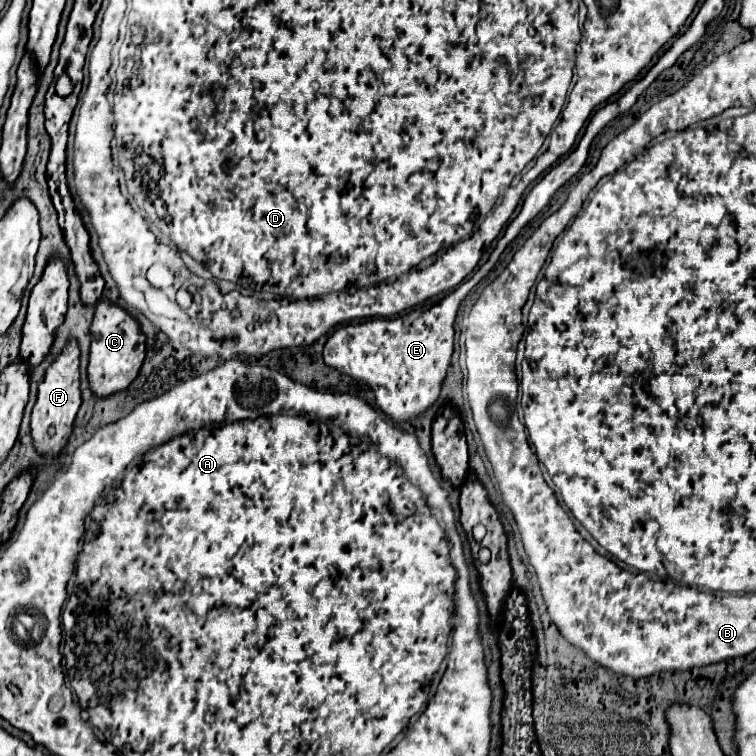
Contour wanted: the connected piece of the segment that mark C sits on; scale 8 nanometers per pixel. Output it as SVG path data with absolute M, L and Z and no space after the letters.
M102 298L96 306L96 316L90 326L90 334L92 334L90 362L88 362L90 390L98 398L106 398L106 396L124 392L138 376L138 370L146 356L146 344L144 344L146 338L140 332L138 322L132 316L128 316L122 308Z

